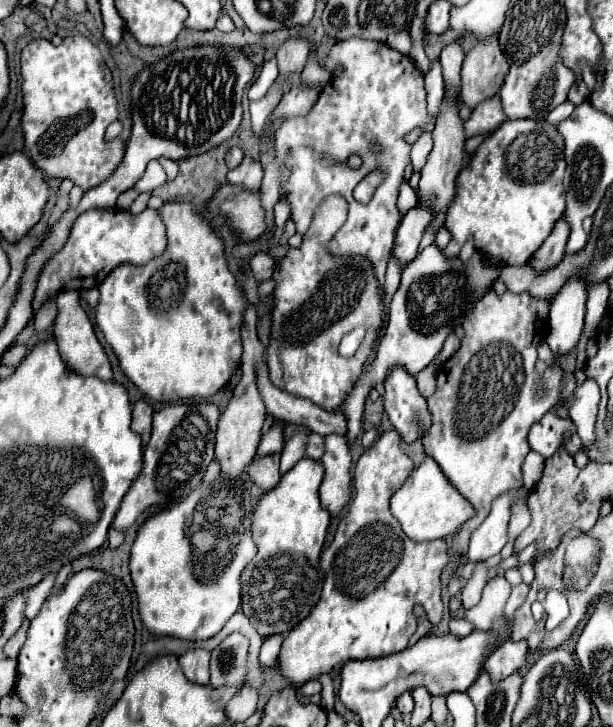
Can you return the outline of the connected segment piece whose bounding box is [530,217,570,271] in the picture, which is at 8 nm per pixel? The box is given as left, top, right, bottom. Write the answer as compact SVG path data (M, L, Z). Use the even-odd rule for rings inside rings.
M560 217L556 221L550 237L544 241L540 251L534 255L534 259L538 259L538 263L530 263L530 267L534 267L536 271L544 271L544 269L556 267L556 263L560 263L560 259L562 259L562 251L566 247L568 235L570 235L570 227L568 227L566 219Z

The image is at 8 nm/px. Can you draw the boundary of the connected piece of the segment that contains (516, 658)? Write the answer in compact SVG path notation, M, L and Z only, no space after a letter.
M504 641L492 655L486 659L484 669L490 671L492 679L506 679L518 669L526 667L528 643L526 641Z

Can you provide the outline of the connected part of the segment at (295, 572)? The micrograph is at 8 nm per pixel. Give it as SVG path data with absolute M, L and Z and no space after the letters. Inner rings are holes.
M298 461L274 489L262 495L252 515L258 553L242 573L242 611L262 637L288 633L318 603L324 583L320 553L330 523L330 513L318 497L322 477L320 461Z

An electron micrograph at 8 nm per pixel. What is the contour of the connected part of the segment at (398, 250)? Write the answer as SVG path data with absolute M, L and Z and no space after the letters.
M418 201L418 205L404 215L396 231L396 241L392 251L402 265L408 265L418 255L418 245L422 241L422 235L428 223L432 221L432 215L434 215L434 209L430 209L430 203L422 205L422 201Z

